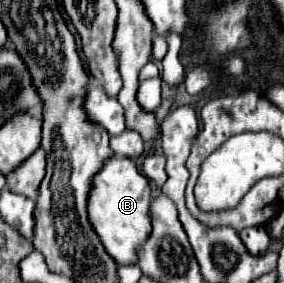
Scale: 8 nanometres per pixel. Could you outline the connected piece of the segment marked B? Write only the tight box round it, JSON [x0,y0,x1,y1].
[89,157,151,265]

